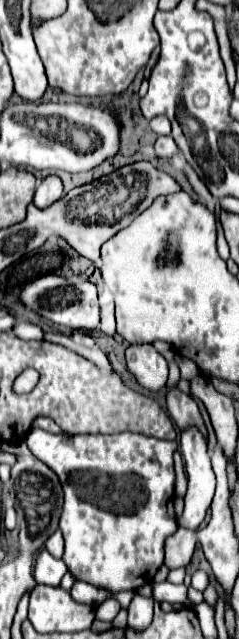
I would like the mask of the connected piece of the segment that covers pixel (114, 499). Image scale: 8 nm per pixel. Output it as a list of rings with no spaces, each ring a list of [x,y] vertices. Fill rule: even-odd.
[[[31,428],[25,436],[29,450],[45,462],[61,480],[65,492],[65,504],[61,514],[61,532],[65,538],[63,560],[75,580],[95,584],[103,590],[121,592],[137,590],[153,580],[155,572],[163,564],[163,544],[177,530],[177,518],[173,512],[175,496],[175,472],[173,454],[177,450],[175,440],[157,440],[143,434],[121,432],[111,436],[101,434],[51,434],[41,428]]]

